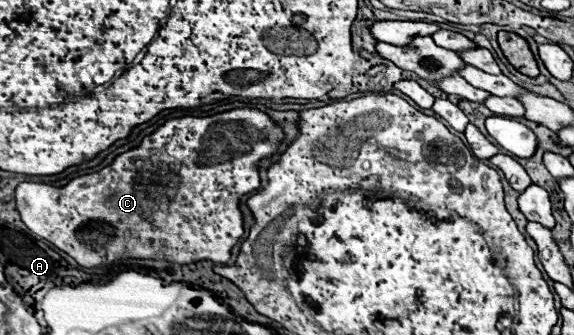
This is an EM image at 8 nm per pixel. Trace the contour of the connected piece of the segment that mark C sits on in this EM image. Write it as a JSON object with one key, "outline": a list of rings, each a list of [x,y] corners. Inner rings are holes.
{"outline":[[[248,105],[206,117],[174,117],[146,135],[138,147],[114,157],[102,171],[78,175],[64,187],[22,181],[16,187],[16,211],[32,233],[66,251],[82,267],[104,267],[124,259],[156,259],[176,265],[208,259],[216,265],[224,265],[244,235],[244,213],[236,215],[232,207],[228,213],[228,197],[232,199],[232,189],[236,191],[236,187],[252,191],[260,187],[258,165],[262,159],[270,159],[284,139],[286,133],[278,121]]]}

